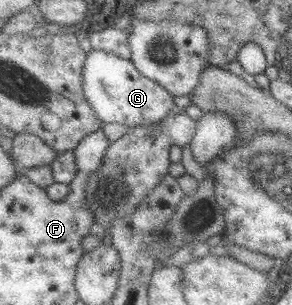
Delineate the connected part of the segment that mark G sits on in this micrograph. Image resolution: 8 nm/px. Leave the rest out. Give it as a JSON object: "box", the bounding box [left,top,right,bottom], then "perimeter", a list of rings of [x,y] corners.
{"box":[85,49,176,128],"perimeter":[[[92,49],[85,68],[87,97],[104,122],[118,122],[131,128],[164,121],[176,108],[175,94],[148,78],[133,60],[107,50]]]}

